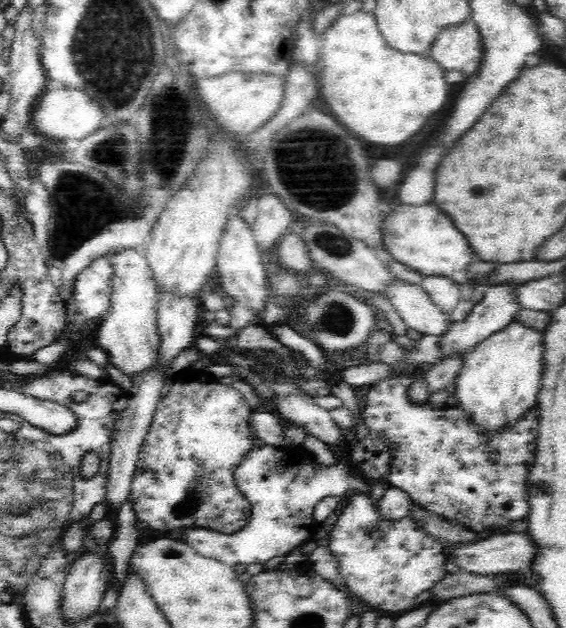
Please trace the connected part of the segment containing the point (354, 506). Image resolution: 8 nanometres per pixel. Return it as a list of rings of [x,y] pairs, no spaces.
[[[352,491],[352,493],[346,493],[344,497],[346,497],[348,501],[346,501],[346,505],[342,507],[342,511],[338,511],[338,519],[334,519],[334,529],[332,529],[332,533],[330,533],[330,553],[332,553],[332,555],[336,557],[336,561],[338,561],[338,573],[342,575],[342,579],[344,579],[344,583],[346,583],[346,593],[348,593],[348,595],[354,595],[356,599],[360,599],[360,603],[362,603],[366,609],[402,611],[402,609],[408,609],[422,591],[428,591],[428,589],[432,589],[436,583],[442,583],[442,579],[448,575],[446,565],[444,565],[444,563],[446,563],[446,555],[444,555],[446,549],[444,549],[434,537],[430,537],[430,535],[422,529],[422,523],[414,523],[410,517],[400,519],[400,521],[386,521],[386,519],[382,519],[380,513],[378,513],[376,501],[374,501],[370,495],[364,495],[364,493]]]

